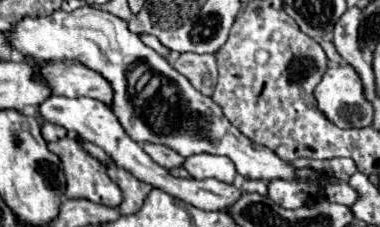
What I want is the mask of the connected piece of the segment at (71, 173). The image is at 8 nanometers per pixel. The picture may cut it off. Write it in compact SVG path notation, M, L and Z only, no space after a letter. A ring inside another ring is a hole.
M63 138L49 142L49 148L63 162L67 176L67 198L87 198L105 206L121 204L121 192L111 182L105 168L95 158L91 158L75 140Z

